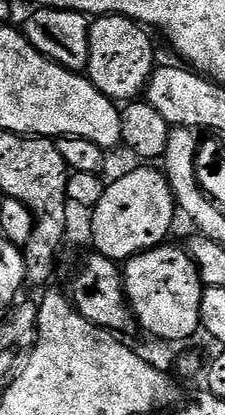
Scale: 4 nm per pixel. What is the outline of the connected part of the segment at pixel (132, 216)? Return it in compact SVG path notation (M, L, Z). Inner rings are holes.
M139 165L136 171L131 171L128 175L107 183L101 201L90 212L91 239L95 242L94 250L98 254L116 261L126 261L132 259L134 255L140 255L142 251L162 247L168 242L167 234L175 223L175 215L177 216L175 195L171 192L171 182L167 180L166 174L159 169L154 171L151 167L154 166Z

